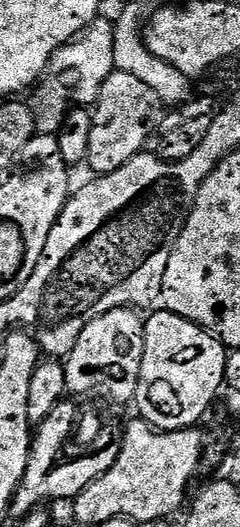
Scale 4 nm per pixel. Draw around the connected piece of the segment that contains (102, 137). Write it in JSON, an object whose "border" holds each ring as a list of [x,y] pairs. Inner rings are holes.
{"border":[[[114,71],[106,82],[103,83],[102,89],[95,97],[95,103],[97,103],[97,109],[94,108],[92,110],[93,115],[93,126],[91,127],[91,139],[89,140],[89,160],[87,162],[88,168],[93,168],[92,171],[94,174],[97,175],[104,175],[106,173],[113,173],[119,167],[123,167],[126,165],[130,159],[132,159],[136,153],[142,152],[146,148],[145,145],[149,141],[149,136],[153,133],[153,128],[156,125],[159,125],[159,122],[162,120],[163,117],[163,106],[161,100],[159,99],[159,95],[155,95],[155,91],[151,91],[151,87],[147,87],[147,83],[143,83],[143,79],[135,79],[135,75],[127,75],[126,73],[120,71]]]}

